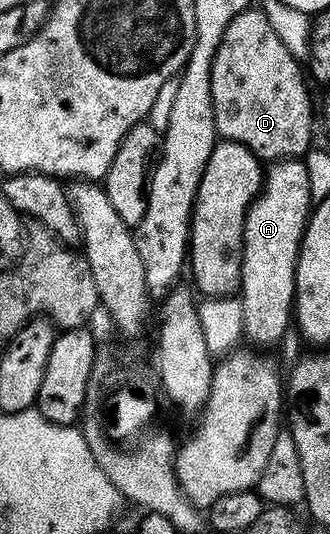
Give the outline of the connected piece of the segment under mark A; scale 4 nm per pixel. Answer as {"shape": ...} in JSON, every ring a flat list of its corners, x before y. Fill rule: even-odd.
{"shape":[[282,159,265,170,264,186,248,206,244,222,244,248,240,266,238,301,242,305,245,340,268,349,288,331,294,319,296,301,296,262,300,242,308,228,314,200,310,193,310,173,300,159],[272,167,272,168,271,168],[257,343,257,344,256,344]]}

